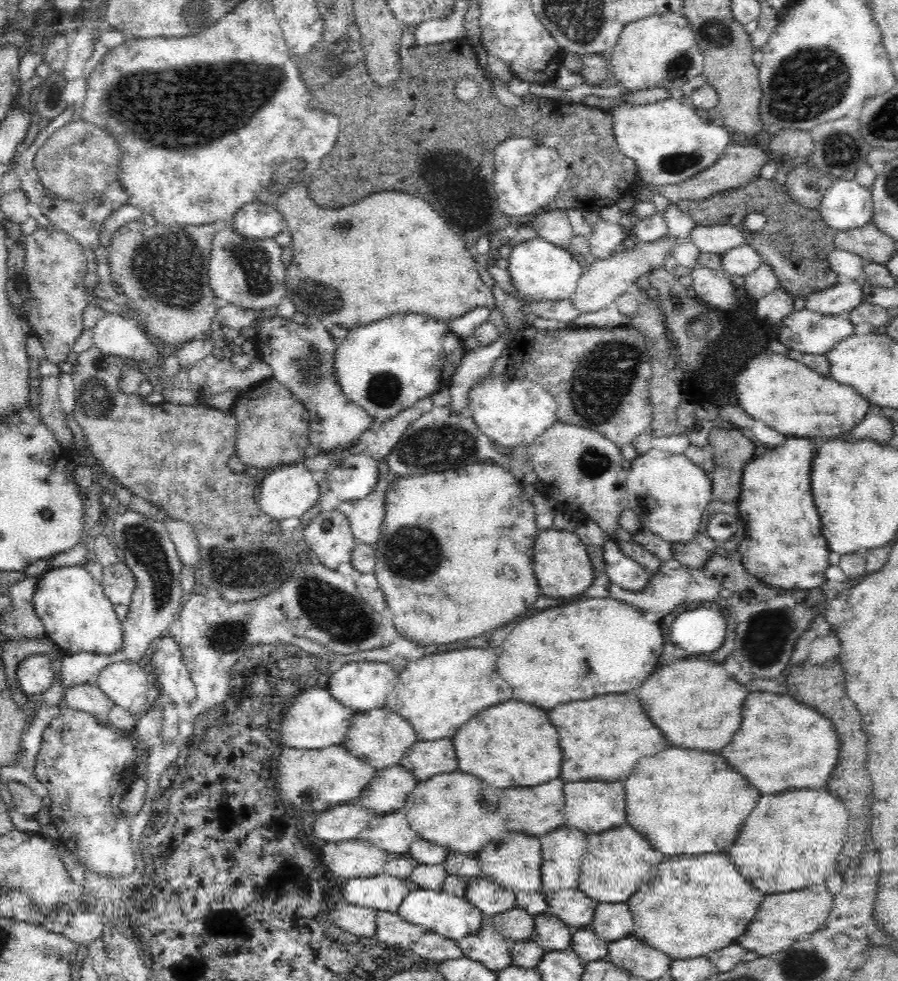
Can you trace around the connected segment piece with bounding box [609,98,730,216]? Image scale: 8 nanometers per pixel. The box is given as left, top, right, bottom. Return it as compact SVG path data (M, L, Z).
M663 99L656 103L632 105L623 103L609 109L614 115L614 134L620 150L635 162L637 176L654 186L656 212L664 216L669 205L668 197L655 191L668 184L688 180L698 172L717 163L730 144L729 128L719 122L705 119L705 115L679 99Z

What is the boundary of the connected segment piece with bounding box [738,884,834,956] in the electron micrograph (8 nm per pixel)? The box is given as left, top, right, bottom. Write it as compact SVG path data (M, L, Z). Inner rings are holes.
M825 884L766 896L746 934L738 938L738 944L750 952L756 952L759 956L770 956L774 952L788 949L800 939L823 927L830 914L833 898L834 895Z

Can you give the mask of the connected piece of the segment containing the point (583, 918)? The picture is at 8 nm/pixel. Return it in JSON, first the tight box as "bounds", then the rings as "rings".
{"bounds":[546,888,599,935],"rings":[[[579,888],[546,891],[546,899],[548,899],[548,912],[565,922],[573,935],[582,928],[590,927],[599,903]]]}

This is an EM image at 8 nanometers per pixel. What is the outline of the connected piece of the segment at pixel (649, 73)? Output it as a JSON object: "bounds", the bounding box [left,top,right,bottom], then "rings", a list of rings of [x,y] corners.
{"bounds":[606,12,704,92],"rings":[[[677,12],[653,14],[646,16],[646,18],[629,22],[622,29],[616,47],[607,52],[606,56],[608,59],[608,71],[614,73],[618,82],[624,88],[628,88],[630,92],[654,87],[682,88],[694,76],[703,74],[704,55],[697,44],[692,25],[688,17]]]}

